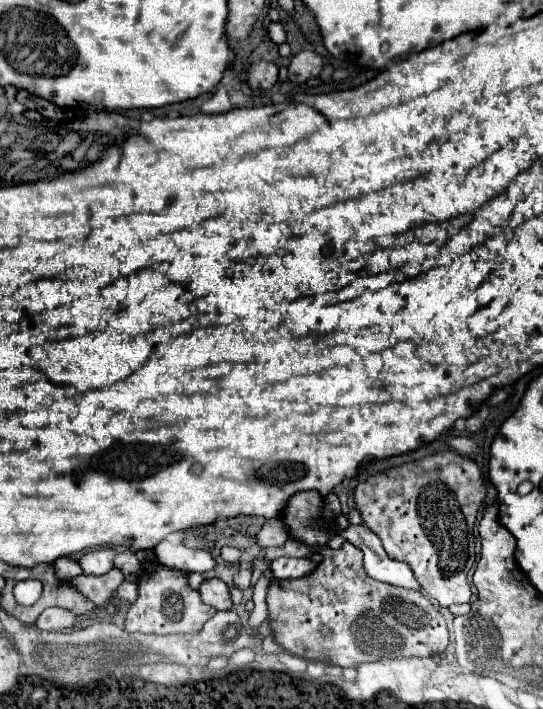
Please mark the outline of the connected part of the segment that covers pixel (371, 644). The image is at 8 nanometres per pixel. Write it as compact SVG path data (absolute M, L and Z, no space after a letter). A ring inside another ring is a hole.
M313 490L295 494L283 512L291 538L317 546L323 560L305 578L271 582L267 606L275 642L299 658L321 660L341 668L357 668L383 658L427 658L441 654L449 644L449 630L435 604L423 592L397 588L367 576L363 570L363 552L351 542L345 542L339 550L327 548L327 540L337 528L319 528L315 518L321 512L323 498ZM323 626L331 630L329 636L321 634Z

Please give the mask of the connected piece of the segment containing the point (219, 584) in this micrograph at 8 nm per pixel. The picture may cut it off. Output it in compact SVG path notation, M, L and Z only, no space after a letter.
M219 578L203 580L203 584L199 586L199 594L205 604L209 604L217 610L229 610L233 606L231 596L229 596L229 586Z

